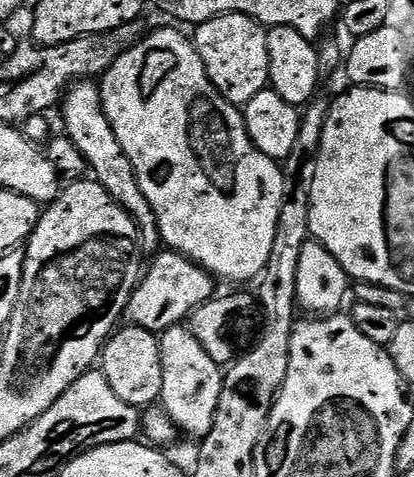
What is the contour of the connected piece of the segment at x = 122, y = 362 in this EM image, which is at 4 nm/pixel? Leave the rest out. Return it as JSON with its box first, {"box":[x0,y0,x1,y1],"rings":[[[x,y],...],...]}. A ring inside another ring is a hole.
{"box":[99,326,163,410],"rings":[[[121,326],[105,341],[99,357],[100,371],[105,373],[111,390],[135,409],[145,410],[156,405],[163,390],[161,341],[147,329]]]}

